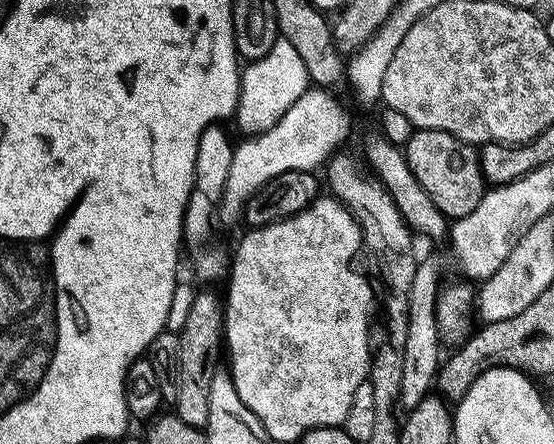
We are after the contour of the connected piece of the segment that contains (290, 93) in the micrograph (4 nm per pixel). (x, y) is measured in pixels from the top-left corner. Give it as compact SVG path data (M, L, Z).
M280 39L272 51L261 61L251 62L243 70L240 79L240 107L235 120L240 121L244 135L255 135L270 131L302 95L310 88L306 64L290 42Z

